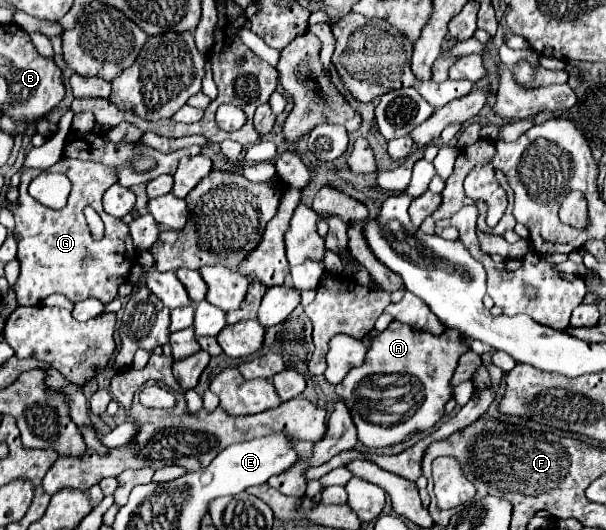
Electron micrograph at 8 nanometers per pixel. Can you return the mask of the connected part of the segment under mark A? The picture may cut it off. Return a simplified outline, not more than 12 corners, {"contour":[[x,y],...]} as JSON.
{"contour":[[396,320],[336,386],[358,440],[402,440],[444,416],[460,330]]}

